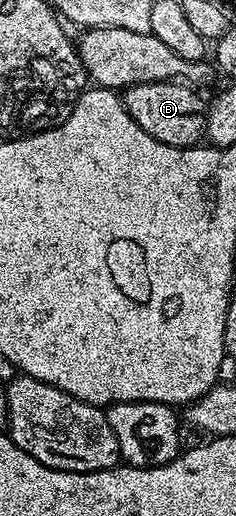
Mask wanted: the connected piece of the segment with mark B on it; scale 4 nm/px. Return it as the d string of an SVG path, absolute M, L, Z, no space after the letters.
M157 81L156 83L139 83L122 92L123 107L149 133L165 145L174 147L194 147L204 138L207 129L208 104L198 95L194 86L183 81Z

